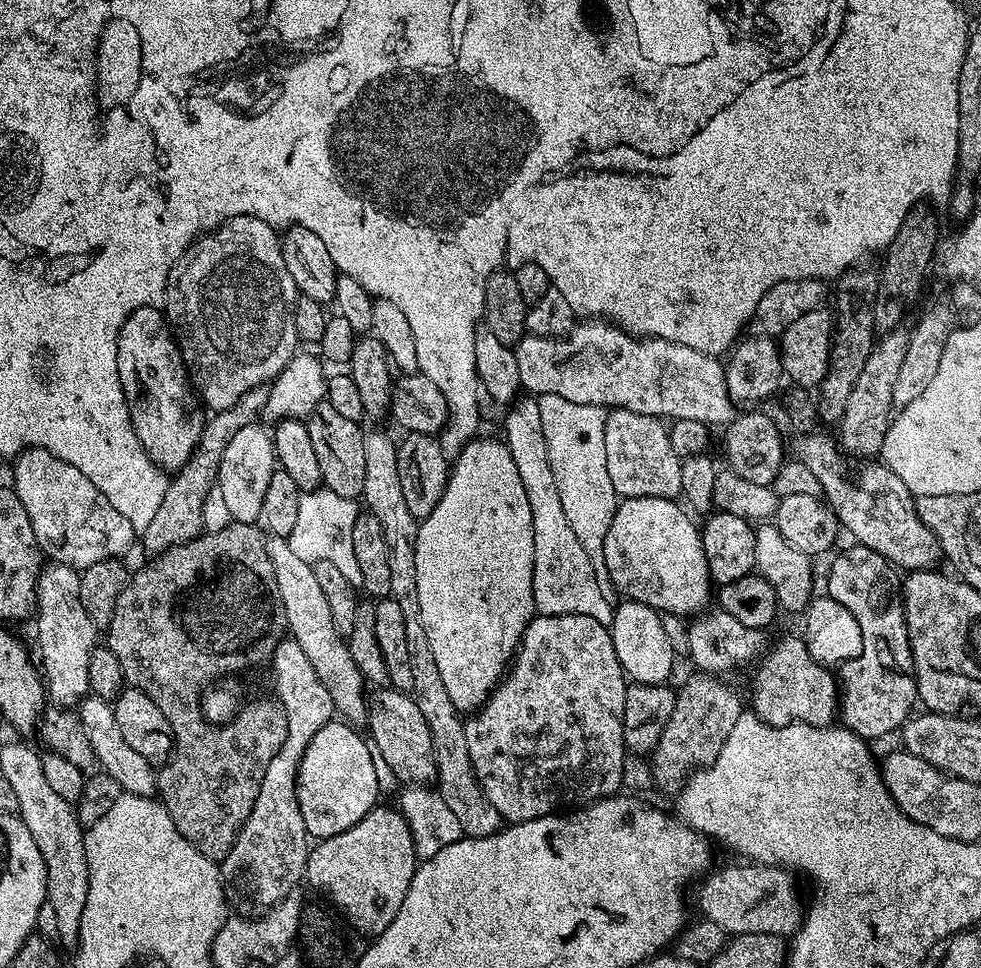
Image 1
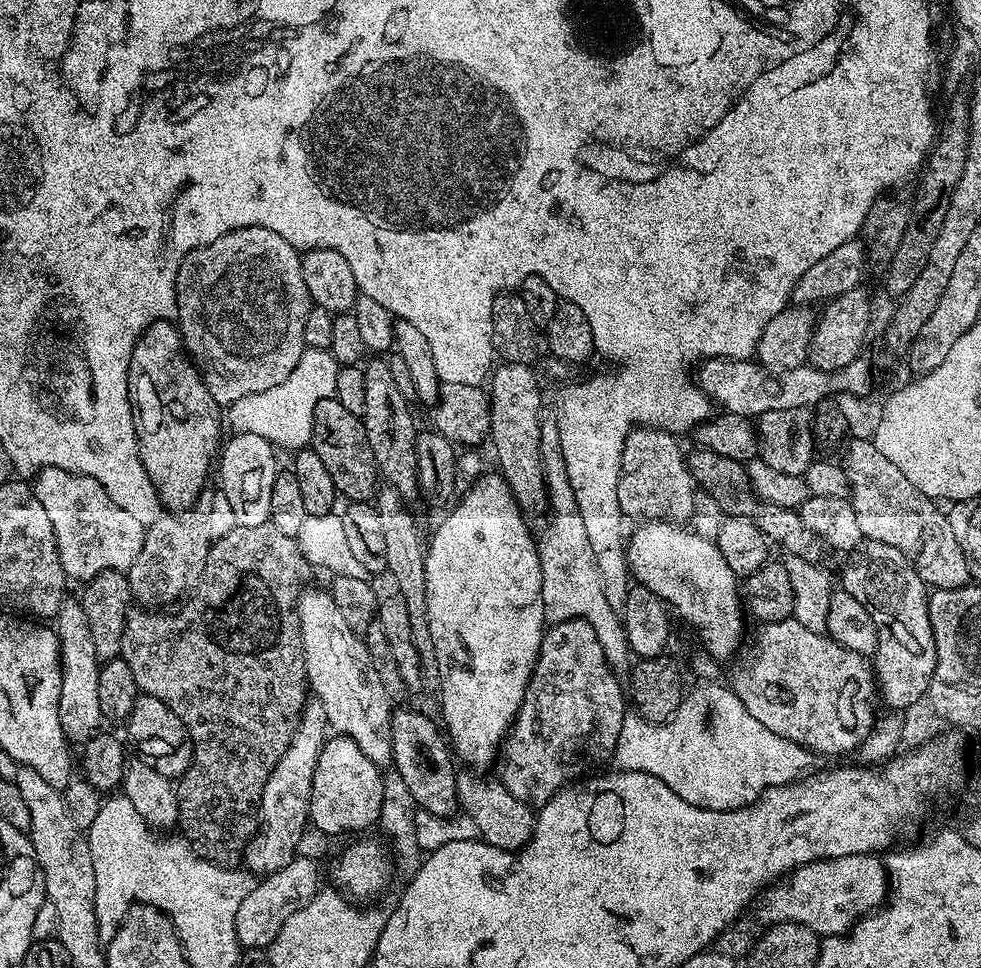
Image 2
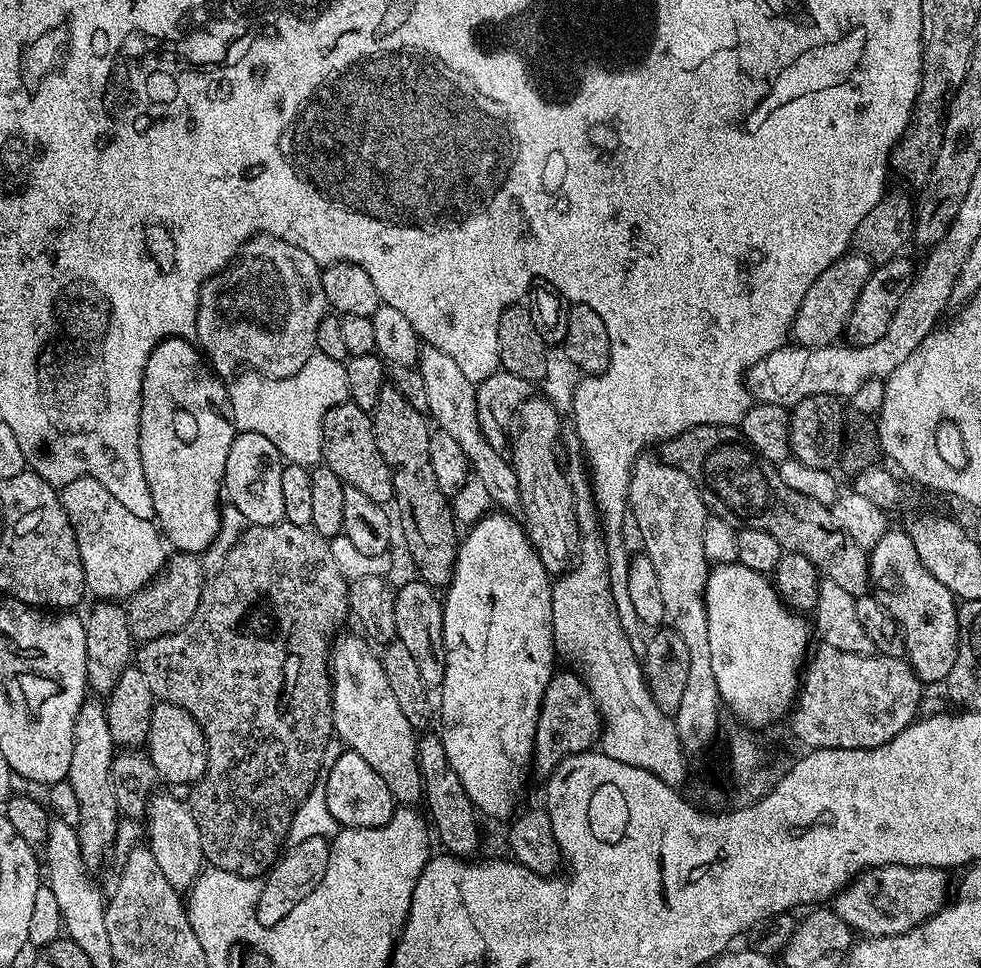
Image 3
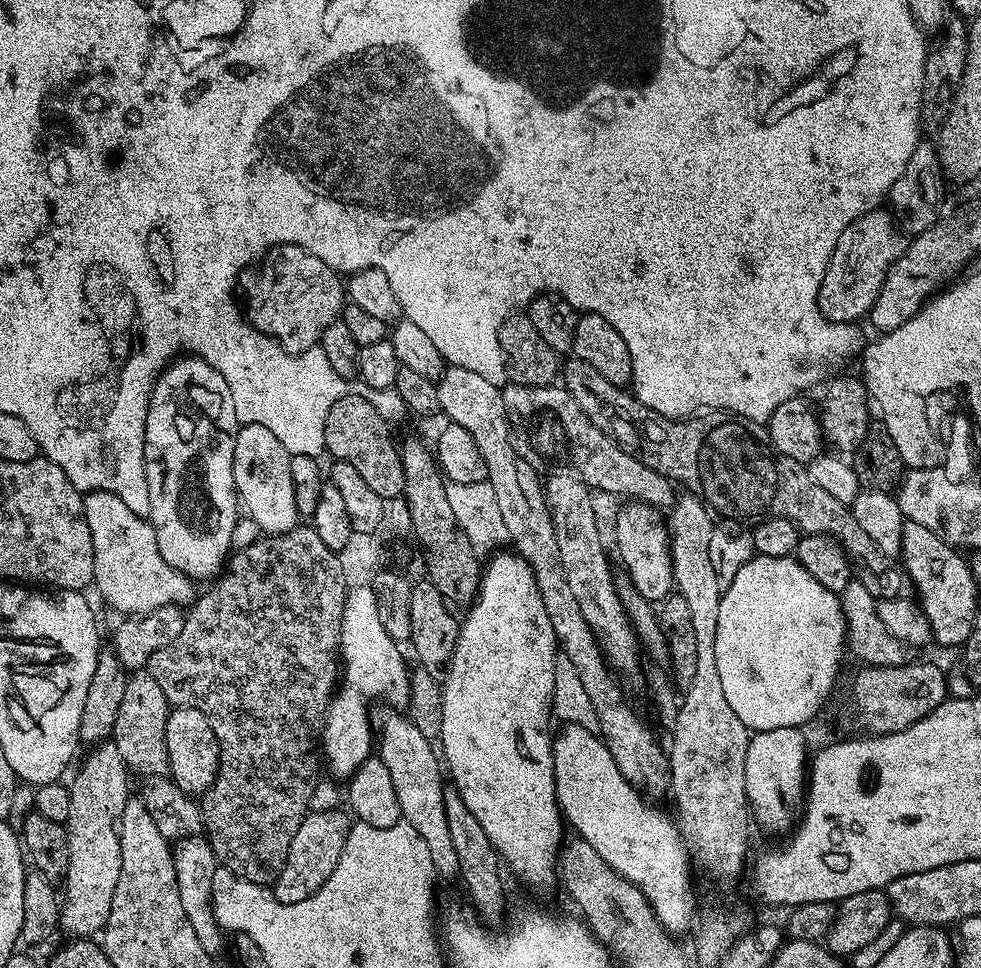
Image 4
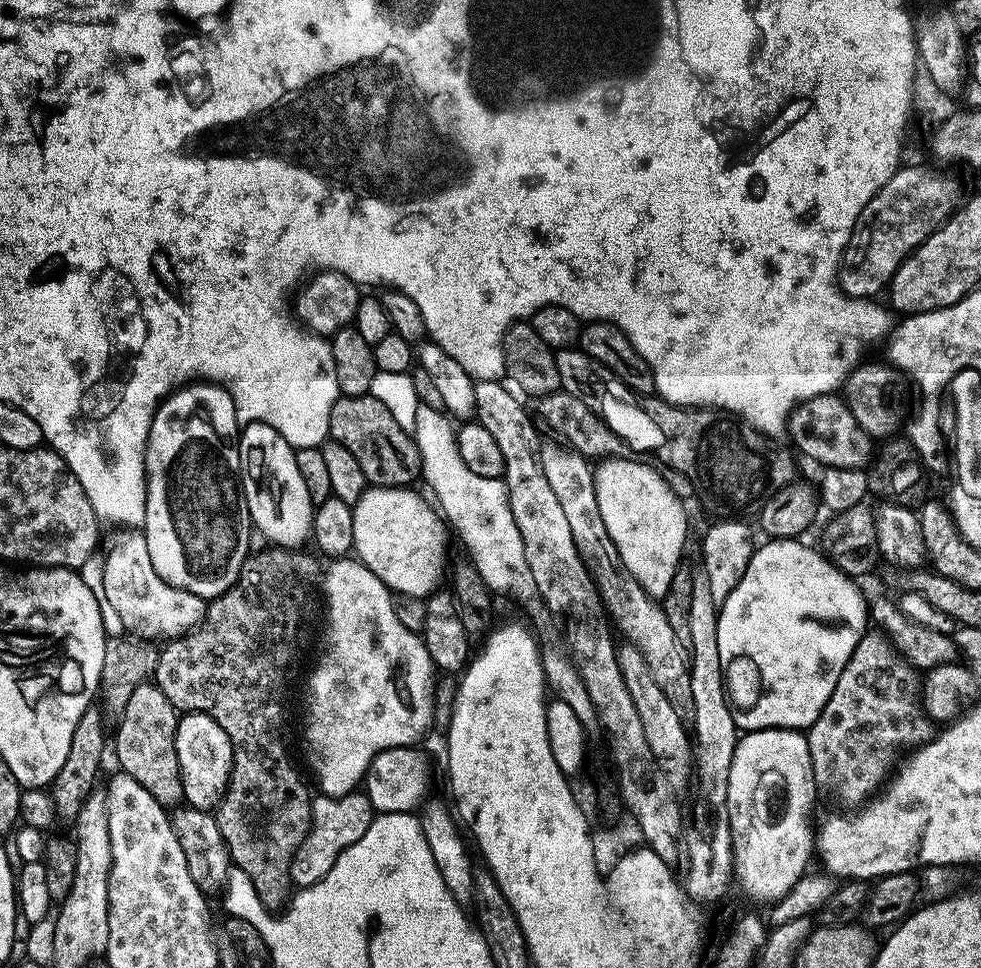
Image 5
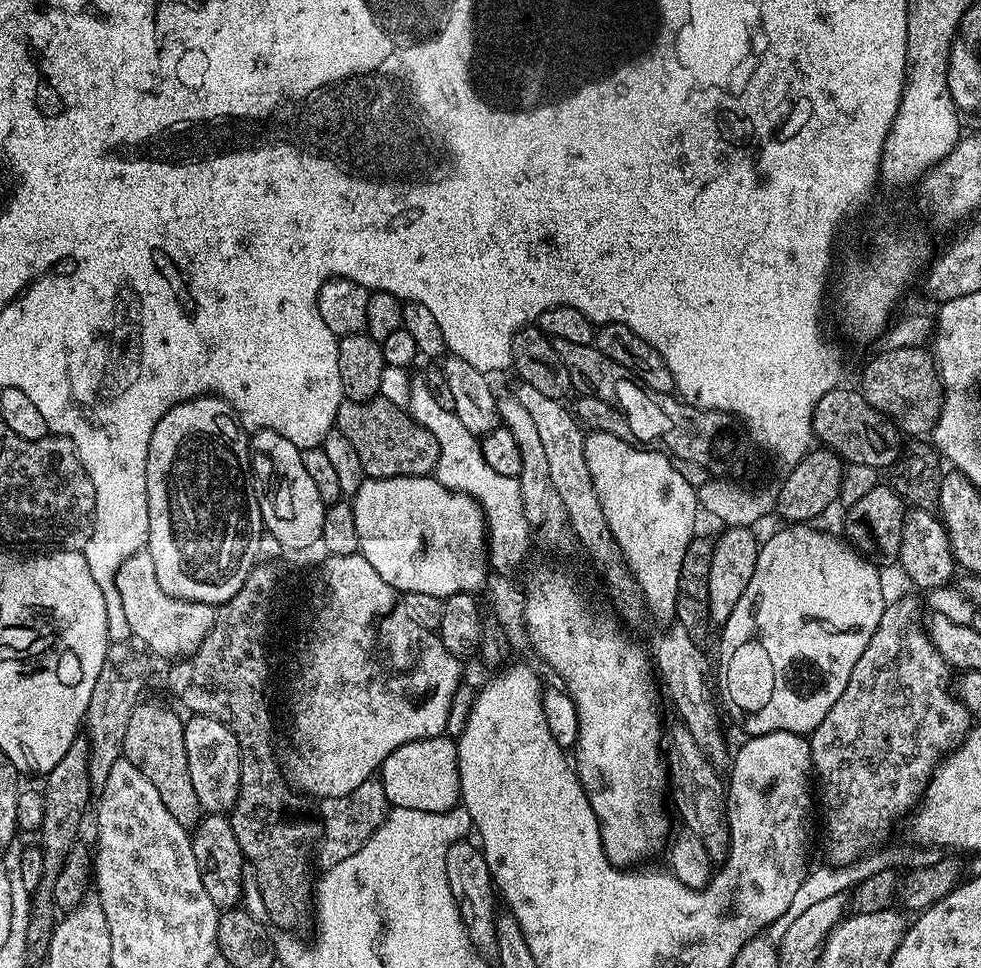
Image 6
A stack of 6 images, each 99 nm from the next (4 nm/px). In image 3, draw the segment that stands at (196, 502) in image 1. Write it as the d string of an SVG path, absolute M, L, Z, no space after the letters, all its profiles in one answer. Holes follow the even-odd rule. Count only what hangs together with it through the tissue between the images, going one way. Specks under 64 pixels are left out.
M173 551L167 557L162 573L163 579L168 579L168 588L163 584L163 579L157 578L130 597L126 611L133 641L143 642L174 634L182 630L182 626L186 626L190 618L194 618L194 610L198 610L200 595L206 583L206 572L200 569L200 560L197 553ZM178 594L182 596L176 596Z

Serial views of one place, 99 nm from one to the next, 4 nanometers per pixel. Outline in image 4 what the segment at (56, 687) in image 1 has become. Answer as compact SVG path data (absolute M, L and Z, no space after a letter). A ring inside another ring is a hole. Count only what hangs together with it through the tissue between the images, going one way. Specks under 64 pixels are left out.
M101 742L91 749L92 752L84 761L80 764L80 769L76 772L76 777L70 780L70 787L68 793L70 794L70 818L67 822L68 829L68 849L70 850L70 858L68 859L68 874L62 881L62 887L65 888L65 892L62 892L62 907L60 910L59 927L68 931L67 934L72 938L92 938L97 934L103 933L105 926L108 925L108 919L110 918L110 906L114 902L114 890L118 886L118 874L122 870L122 850L120 849L120 830L119 822L120 815L124 809L124 803L130 799L130 792L128 792L128 779L130 779L130 773L125 768L122 762L122 754L118 754L118 746L114 746L111 742Z

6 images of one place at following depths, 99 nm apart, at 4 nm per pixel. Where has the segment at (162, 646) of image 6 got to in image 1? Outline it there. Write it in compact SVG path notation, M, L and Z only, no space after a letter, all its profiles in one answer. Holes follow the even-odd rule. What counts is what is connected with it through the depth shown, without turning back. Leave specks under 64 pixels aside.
M26 448L15 457L12 468L12 484L24 512L30 514L30 526L34 526L34 538L38 538L40 550L49 561L65 564L77 570L94 566L94 562L123 557L132 544L134 530L114 506L70 462L62 462L50 450Z

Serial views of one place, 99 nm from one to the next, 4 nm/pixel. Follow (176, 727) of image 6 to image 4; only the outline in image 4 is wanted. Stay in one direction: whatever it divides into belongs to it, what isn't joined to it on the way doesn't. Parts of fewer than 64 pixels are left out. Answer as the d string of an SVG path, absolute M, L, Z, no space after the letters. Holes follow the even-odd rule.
M136 670L129 675L126 691L118 706L118 719L114 722L110 742L118 746L122 762L129 773L140 775L140 778L154 776L167 777L168 755L166 754L166 718L170 705L162 686L146 670Z

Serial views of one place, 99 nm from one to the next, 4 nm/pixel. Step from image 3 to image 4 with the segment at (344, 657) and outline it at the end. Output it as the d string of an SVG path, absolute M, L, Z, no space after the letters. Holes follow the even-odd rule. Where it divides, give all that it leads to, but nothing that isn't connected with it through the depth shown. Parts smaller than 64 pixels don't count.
M388 710L380 720L380 728L378 724L378 755L386 770L390 770L390 780L398 798L403 823L418 830L418 835L430 850L430 862L434 862L441 877L459 877L458 857L450 838L450 825L446 822L446 780L442 775L442 760L433 741L428 740L403 711Z

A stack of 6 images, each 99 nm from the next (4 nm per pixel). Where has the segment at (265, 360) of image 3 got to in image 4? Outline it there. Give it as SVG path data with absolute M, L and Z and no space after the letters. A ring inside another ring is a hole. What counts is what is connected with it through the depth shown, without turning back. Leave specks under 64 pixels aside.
M293 244L269 248L263 260L241 272L238 288L241 293L244 291L242 304L248 323L277 340L291 356L317 347L322 330L341 319L346 303L346 284L341 273L326 266L322 258L314 258L310 250Z

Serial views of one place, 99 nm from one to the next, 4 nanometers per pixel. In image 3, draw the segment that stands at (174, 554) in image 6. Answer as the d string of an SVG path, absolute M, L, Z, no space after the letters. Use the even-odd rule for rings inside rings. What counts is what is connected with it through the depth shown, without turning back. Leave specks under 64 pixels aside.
M169 336L160 341L146 362L146 370L142 374L142 406L140 407L140 457L144 471L144 486L150 490L152 510L167 543L177 552L207 553L208 547L220 529L220 509L222 507L222 489L224 471L226 470L226 454L230 454L230 446L234 442L237 431L232 421L232 401L228 399L228 388L225 381L206 363L201 349L191 339L182 336Z

